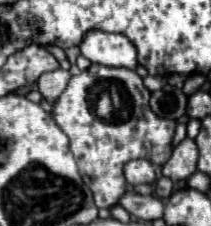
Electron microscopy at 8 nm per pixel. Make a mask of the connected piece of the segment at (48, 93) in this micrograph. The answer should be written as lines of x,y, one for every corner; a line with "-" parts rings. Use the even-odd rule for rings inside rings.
58,68
54,72
46,72
46,74
40,76
38,90
40,90
40,94
44,96
44,100
48,104
54,104
58,100
58,96
62,94
62,90
66,88
68,80
70,80
70,72

